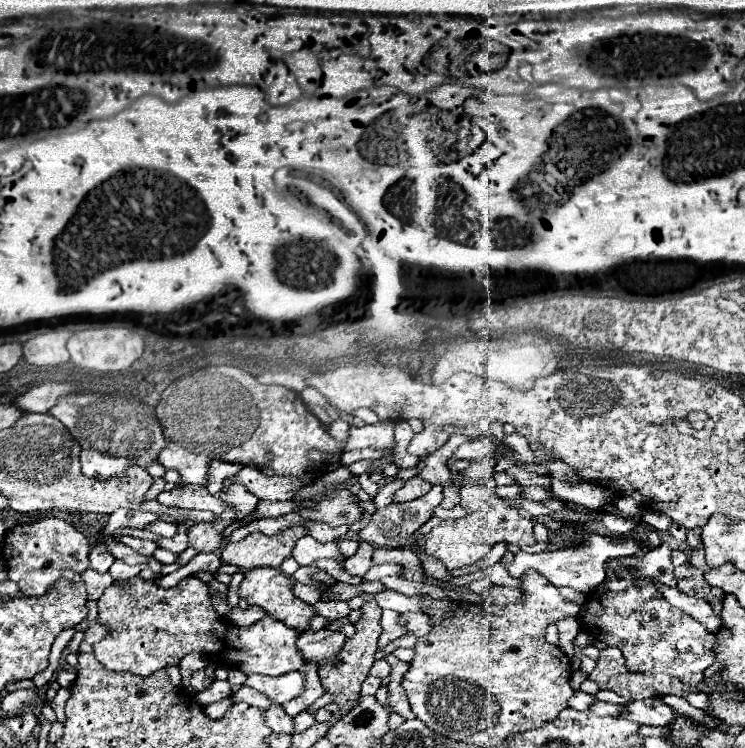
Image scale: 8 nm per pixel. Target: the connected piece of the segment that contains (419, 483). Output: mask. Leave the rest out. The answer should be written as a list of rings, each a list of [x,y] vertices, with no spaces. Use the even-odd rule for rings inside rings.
[[[414,476],[394,494],[394,502],[410,502],[410,500],[416,500],[416,498],[424,496],[426,492],[428,492],[428,482]]]

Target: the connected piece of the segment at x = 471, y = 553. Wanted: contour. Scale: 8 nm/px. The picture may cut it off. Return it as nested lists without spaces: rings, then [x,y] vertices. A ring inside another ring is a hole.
[[[464,484],[460,488],[460,500],[458,504],[468,510],[466,516],[458,520],[442,520],[440,526],[432,528],[432,532],[426,536],[424,550],[432,554],[434,558],[440,558],[448,570],[472,566],[480,558],[488,554],[488,550],[506,540],[508,544],[516,544],[518,548],[530,548],[536,544],[532,522],[528,516],[524,516],[518,508],[508,506],[496,492],[482,484]]]

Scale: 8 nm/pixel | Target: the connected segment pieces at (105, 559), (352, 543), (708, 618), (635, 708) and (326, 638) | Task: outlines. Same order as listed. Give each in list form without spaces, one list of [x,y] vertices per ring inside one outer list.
[[[92,546],[92,550],[90,550],[90,568],[92,570],[104,574],[112,566],[112,562],[114,562],[114,558],[104,554],[104,550],[100,550],[100,546]]]
[[[346,538],[336,540],[336,546],[338,546],[338,550],[344,558],[350,558],[354,554],[354,550],[358,550],[358,542],[356,540],[346,540]]]
[[[656,586],[656,588],[666,596],[666,600],[672,606],[684,610],[686,614],[690,614],[698,622],[706,624],[712,634],[718,634],[724,628],[722,618],[712,610],[712,604],[706,598],[692,598],[692,596],[684,594],[684,592],[680,592],[678,588],[670,588],[670,586]]]
[[[646,698],[640,702],[630,702],[626,706],[628,718],[646,726],[670,726],[676,720],[676,710],[662,702],[662,698]]]
[[[318,630],[318,632],[304,632],[298,638],[298,646],[304,658],[320,662],[334,662],[336,654],[340,652],[346,636],[334,630]]]

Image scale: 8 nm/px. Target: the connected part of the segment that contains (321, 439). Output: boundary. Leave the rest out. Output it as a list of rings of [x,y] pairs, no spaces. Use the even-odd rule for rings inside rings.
[[[208,366],[202,370],[196,370],[192,374],[180,376],[174,380],[164,392],[156,406],[156,418],[162,424],[166,448],[160,452],[158,462],[166,470],[178,470],[182,474],[184,484],[208,484],[208,468],[210,462],[218,456],[218,460],[224,462],[244,462],[252,466],[270,466],[274,474],[280,476],[298,476],[308,478],[310,474],[318,472],[318,466],[314,466],[308,460],[308,450],[316,448],[318,452],[348,452],[354,448],[394,448],[394,422],[384,420],[376,424],[366,424],[362,428],[352,426],[348,442],[340,444],[336,442],[322,422],[308,412],[304,402],[298,394],[284,386],[264,386],[260,384],[252,374],[244,372],[236,366]],[[266,452],[272,452],[272,460],[266,458]]]

